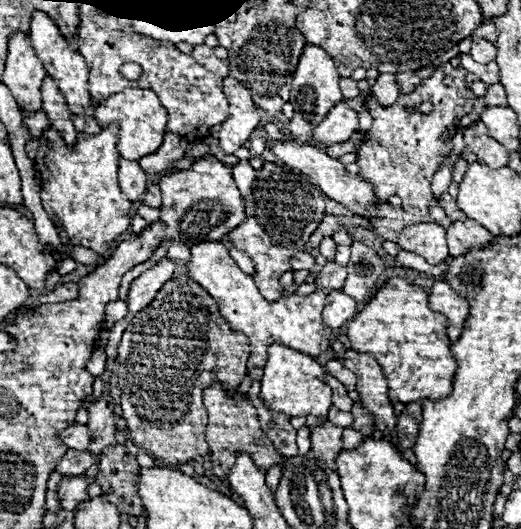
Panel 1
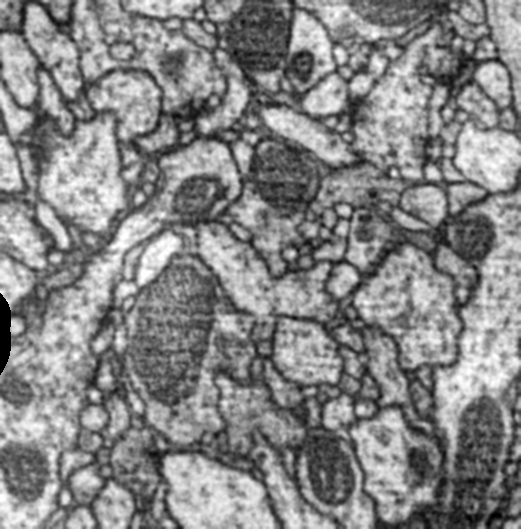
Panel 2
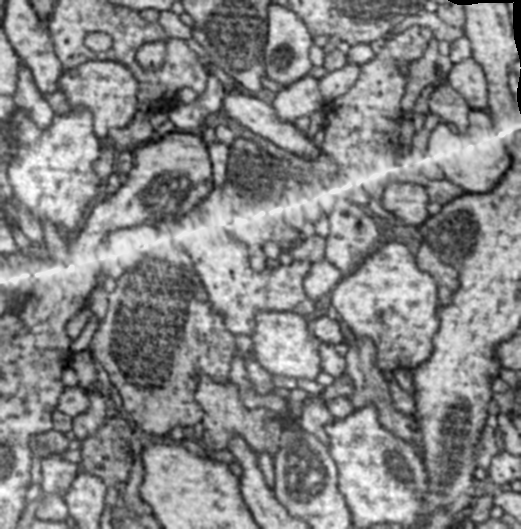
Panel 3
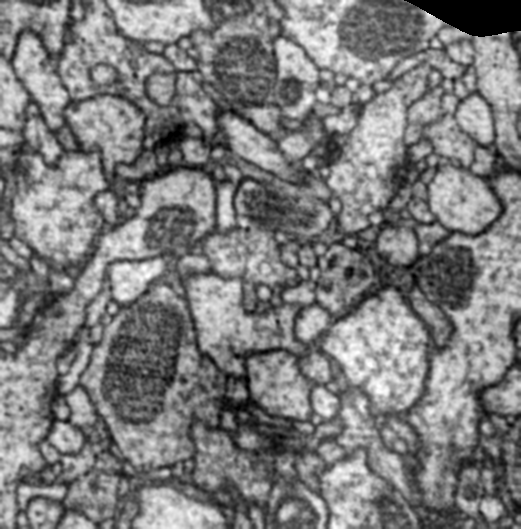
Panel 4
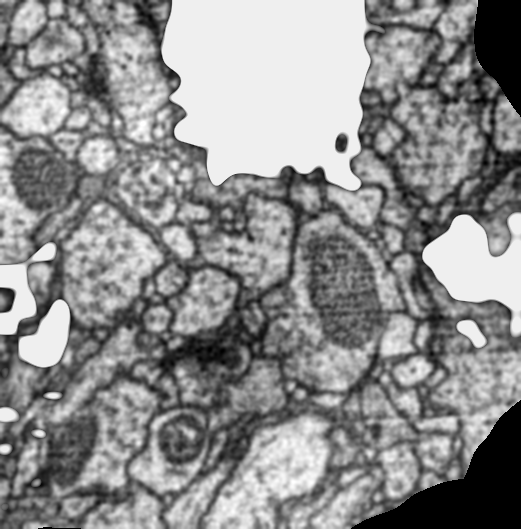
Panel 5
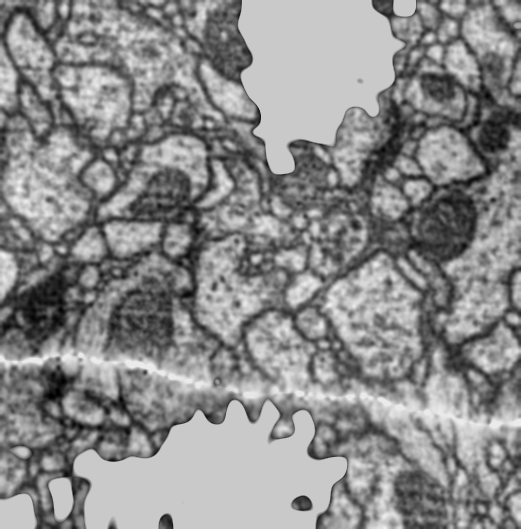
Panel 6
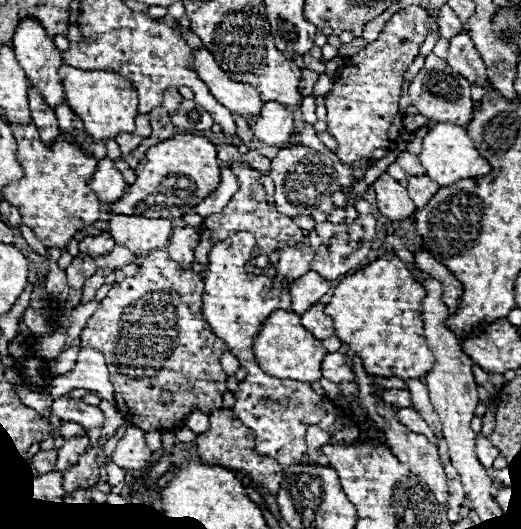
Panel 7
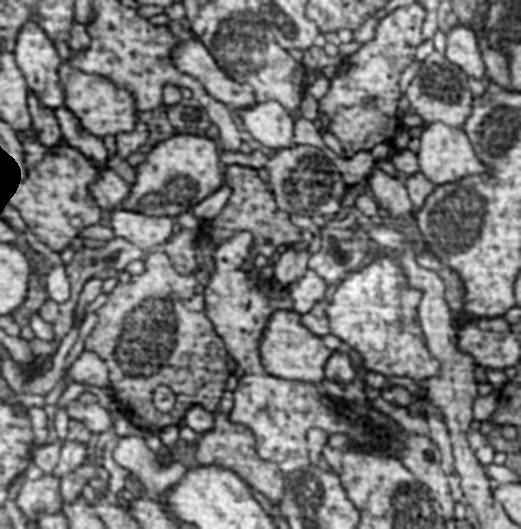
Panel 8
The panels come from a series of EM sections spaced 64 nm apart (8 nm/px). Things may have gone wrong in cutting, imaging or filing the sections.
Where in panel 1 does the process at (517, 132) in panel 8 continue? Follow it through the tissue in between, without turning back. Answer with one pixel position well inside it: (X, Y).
(510, 285)

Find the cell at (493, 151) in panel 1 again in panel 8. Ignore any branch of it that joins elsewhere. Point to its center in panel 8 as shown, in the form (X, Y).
(440, 92)

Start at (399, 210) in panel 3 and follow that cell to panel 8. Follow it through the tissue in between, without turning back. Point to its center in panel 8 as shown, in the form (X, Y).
(393, 197)

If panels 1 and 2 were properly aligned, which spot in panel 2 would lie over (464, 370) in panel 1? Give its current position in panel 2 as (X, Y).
(472, 331)

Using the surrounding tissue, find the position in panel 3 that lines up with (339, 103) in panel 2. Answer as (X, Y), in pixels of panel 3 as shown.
(315, 102)

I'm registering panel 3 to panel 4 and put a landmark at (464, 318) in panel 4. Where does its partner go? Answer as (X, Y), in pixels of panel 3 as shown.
(472, 274)

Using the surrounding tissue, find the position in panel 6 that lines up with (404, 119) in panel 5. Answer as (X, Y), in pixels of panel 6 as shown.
(85, 155)

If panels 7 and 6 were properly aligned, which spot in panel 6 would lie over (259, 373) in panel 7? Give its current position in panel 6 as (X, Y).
(252, 375)

